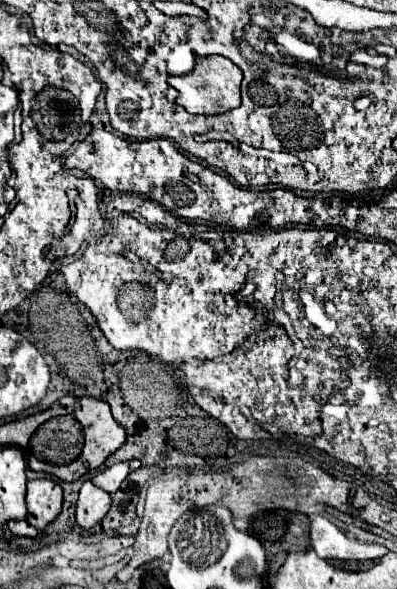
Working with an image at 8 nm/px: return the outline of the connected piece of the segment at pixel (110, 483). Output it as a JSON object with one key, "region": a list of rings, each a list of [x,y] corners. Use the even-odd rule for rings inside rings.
{"region":[[[126,461],[124,463],[114,463],[112,467],[104,469],[102,473],[96,473],[92,477],[92,483],[96,487],[108,491],[108,493],[116,493],[118,487],[120,487],[120,483],[128,477],[128,473],[130,473],[130,467],[128,467]]]}

